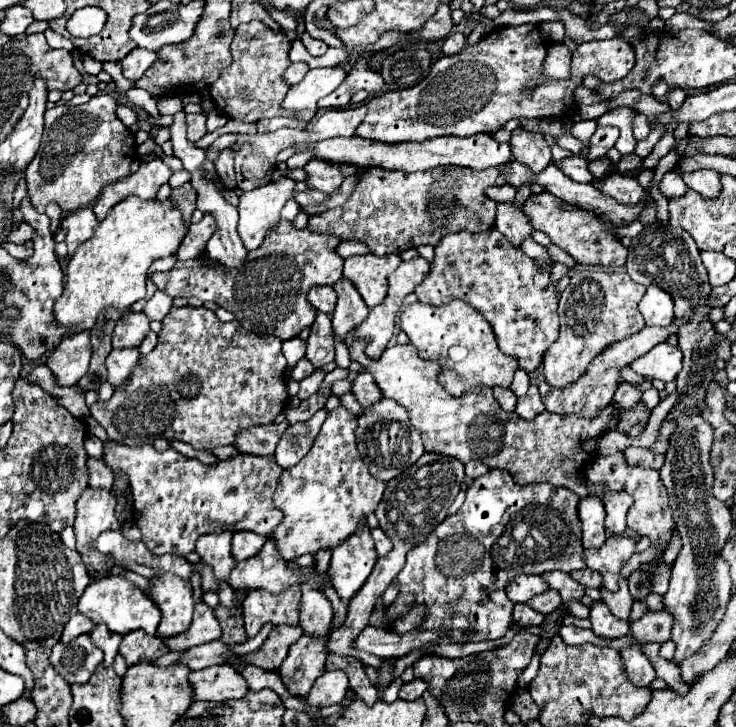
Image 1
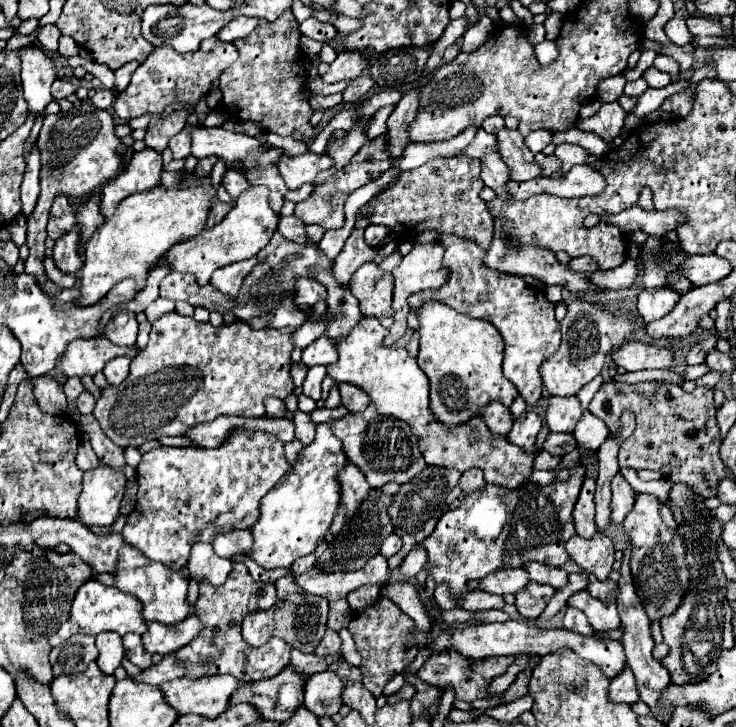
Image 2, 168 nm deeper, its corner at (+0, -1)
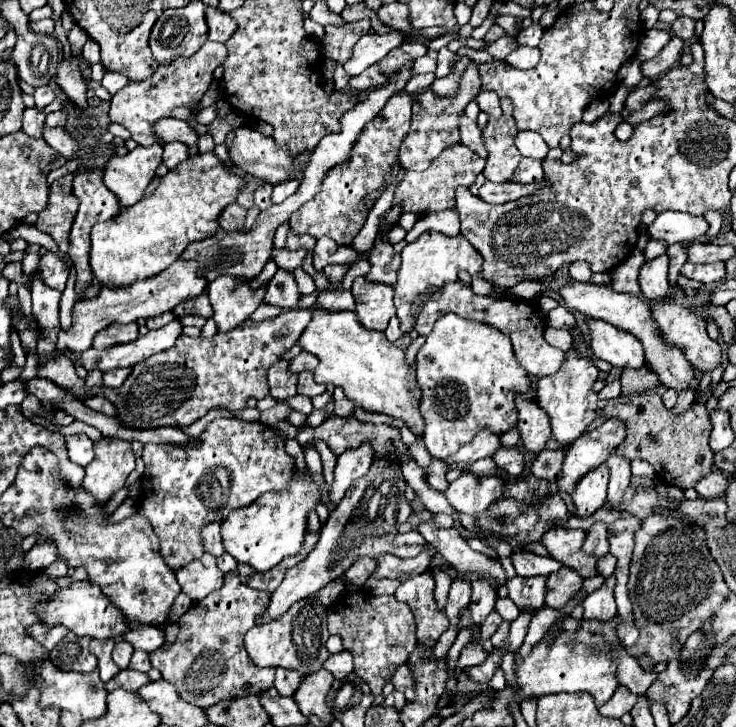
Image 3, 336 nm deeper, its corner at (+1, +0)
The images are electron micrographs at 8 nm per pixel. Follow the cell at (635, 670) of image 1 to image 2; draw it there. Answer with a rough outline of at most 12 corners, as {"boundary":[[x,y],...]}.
{"boundary":[[626,666],[610,682],[608,698],[612,702],[638,702],[636,680]]}

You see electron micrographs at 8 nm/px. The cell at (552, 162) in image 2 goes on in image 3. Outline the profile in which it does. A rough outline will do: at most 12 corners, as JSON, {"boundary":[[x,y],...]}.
{"boundary":[[525,157],[513,181],[533,183],[543,179],[543,161]]}

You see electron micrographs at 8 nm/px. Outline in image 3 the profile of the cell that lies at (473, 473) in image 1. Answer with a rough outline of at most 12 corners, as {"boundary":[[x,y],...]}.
{"boundary":[[469,471],[445,497],[457,511],[477,515],[503,493],[505,481]]}

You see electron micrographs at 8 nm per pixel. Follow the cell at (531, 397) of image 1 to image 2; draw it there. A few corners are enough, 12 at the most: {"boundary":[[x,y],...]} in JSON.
{"boundary":[[524,412],[512,426],[508,442],[534,452],[542,418]]}

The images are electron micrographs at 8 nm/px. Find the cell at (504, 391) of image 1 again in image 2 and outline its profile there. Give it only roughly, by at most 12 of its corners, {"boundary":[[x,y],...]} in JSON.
{"boundary":[[500,402],[482,412],[492,434],[506,436],[512,428],[512,414]]}

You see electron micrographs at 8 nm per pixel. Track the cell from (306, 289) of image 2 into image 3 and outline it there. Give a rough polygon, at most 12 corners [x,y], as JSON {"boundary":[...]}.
{"boundary":[[279,269],[265,303],[295,307],[301,293],[293,273]]}

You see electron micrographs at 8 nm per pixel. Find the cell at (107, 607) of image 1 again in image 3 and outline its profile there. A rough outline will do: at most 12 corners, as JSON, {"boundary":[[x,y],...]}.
{"boundary":[[75,581],[37,605],[41,621],[107,639],[129,631],[99,585]]}

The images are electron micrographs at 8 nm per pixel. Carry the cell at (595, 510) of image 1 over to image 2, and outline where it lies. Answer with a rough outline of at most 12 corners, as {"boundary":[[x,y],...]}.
{"boundary":[[588,476],[574,506],[582,538],[598,532],[594,522],[596,480]]}

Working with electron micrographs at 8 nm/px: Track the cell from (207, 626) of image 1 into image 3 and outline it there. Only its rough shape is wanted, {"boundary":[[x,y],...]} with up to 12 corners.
{"boundary":[[133,625],[125,633],[135,649],[153,653],[165,633],[153,625]]}

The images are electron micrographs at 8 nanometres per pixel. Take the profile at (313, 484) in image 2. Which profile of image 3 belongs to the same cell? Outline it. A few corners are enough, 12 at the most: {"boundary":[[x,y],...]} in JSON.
{"boundary":[[295,467],[283,491],[221,523],[227,553],[255,571],[299,555],[321,489]]}

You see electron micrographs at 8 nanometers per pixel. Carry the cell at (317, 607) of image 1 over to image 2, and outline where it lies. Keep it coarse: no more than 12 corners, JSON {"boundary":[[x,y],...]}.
{"boundary":[[326,630],[316,648],[318,656],[334,656],[340,652],[342,640],[336,632]]}

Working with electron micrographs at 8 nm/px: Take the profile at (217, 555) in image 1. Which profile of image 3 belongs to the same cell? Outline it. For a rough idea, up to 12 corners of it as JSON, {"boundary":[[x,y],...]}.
{"boundary":[[217,557],[181,567],[177,581],[185,595],[199,601],[223,585]]}

